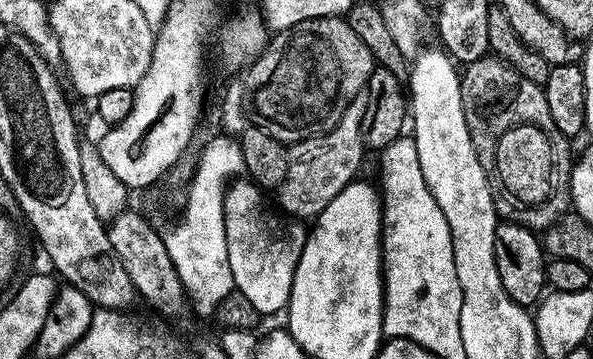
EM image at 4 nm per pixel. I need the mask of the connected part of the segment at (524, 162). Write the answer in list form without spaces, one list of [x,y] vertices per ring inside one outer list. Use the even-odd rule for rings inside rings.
[[[517,124],[513,125],[509,129],[505,129],[504,133],[495,141],[493,145],[493,151],[495,151],[495,172],[493,168],[493,176],[499,179],[499,184],[504,188],[506,195],[510,197],[514,203],[520,206],[543,206],[546,205],[547,195],[551,192],[551,172],[553,173],[553,146],[551,148],[551,140],[546,136],[546,131],[543,128],[538,128],[534,124]]]

